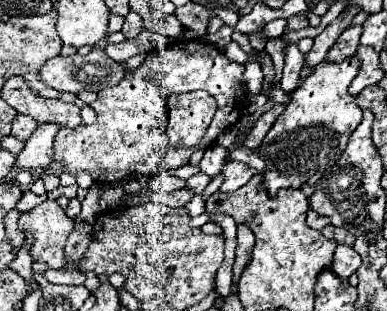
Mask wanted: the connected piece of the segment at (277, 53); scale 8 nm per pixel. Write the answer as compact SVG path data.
M282 38L269 39L265 46L265 51L271 56L274 63L275 77L273 83L279 86L284 66L284 48L289 45L288 41Z

